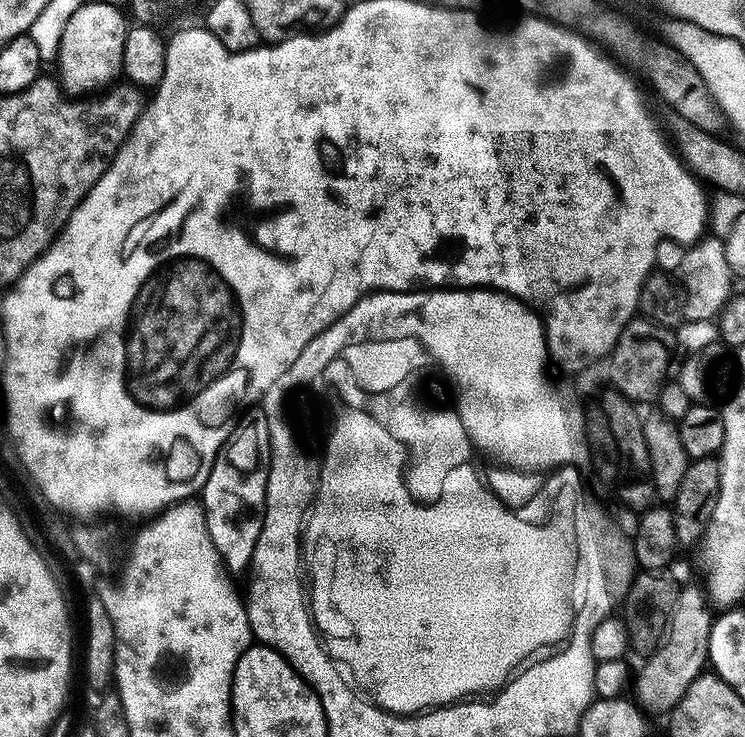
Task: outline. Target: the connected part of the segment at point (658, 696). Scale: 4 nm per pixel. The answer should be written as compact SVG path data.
M687 589L681 591L680 598L676 601L676 613L672 616L672 623L668 626L668 635L665 636L663 644L641 663L644 665L641 666L640 673L635 673L634 700L645 713L671 713L672 709L678 706L682 694L690 690L690 682L694 682L694 678L698 678L709 663L708 643L713 621L704 606L705 599L697 592Z

